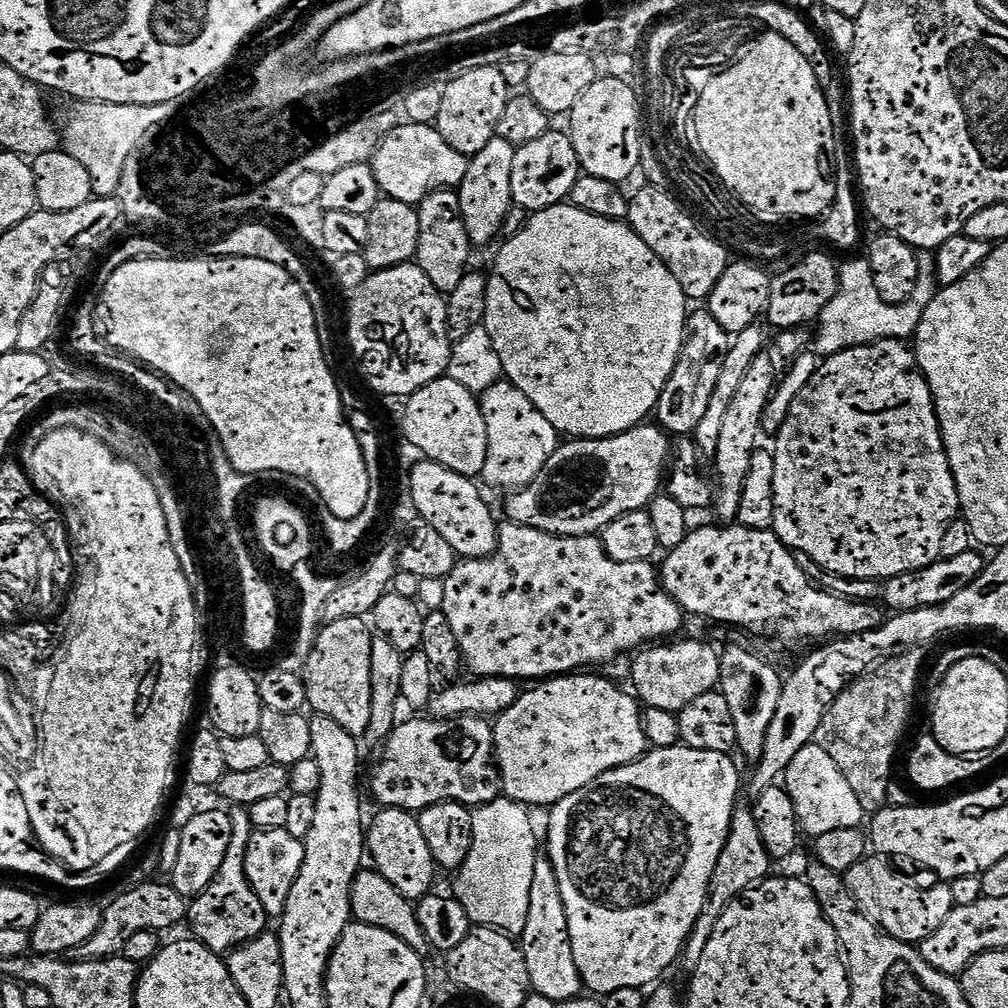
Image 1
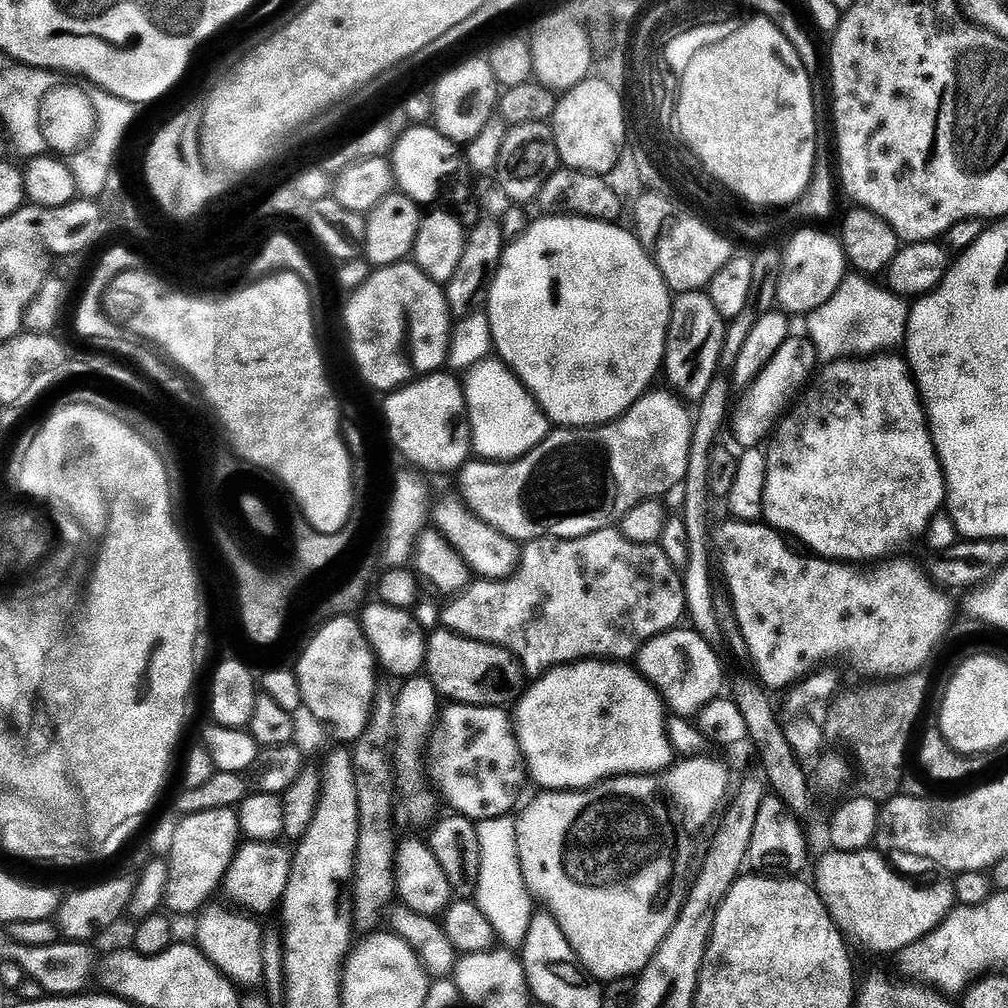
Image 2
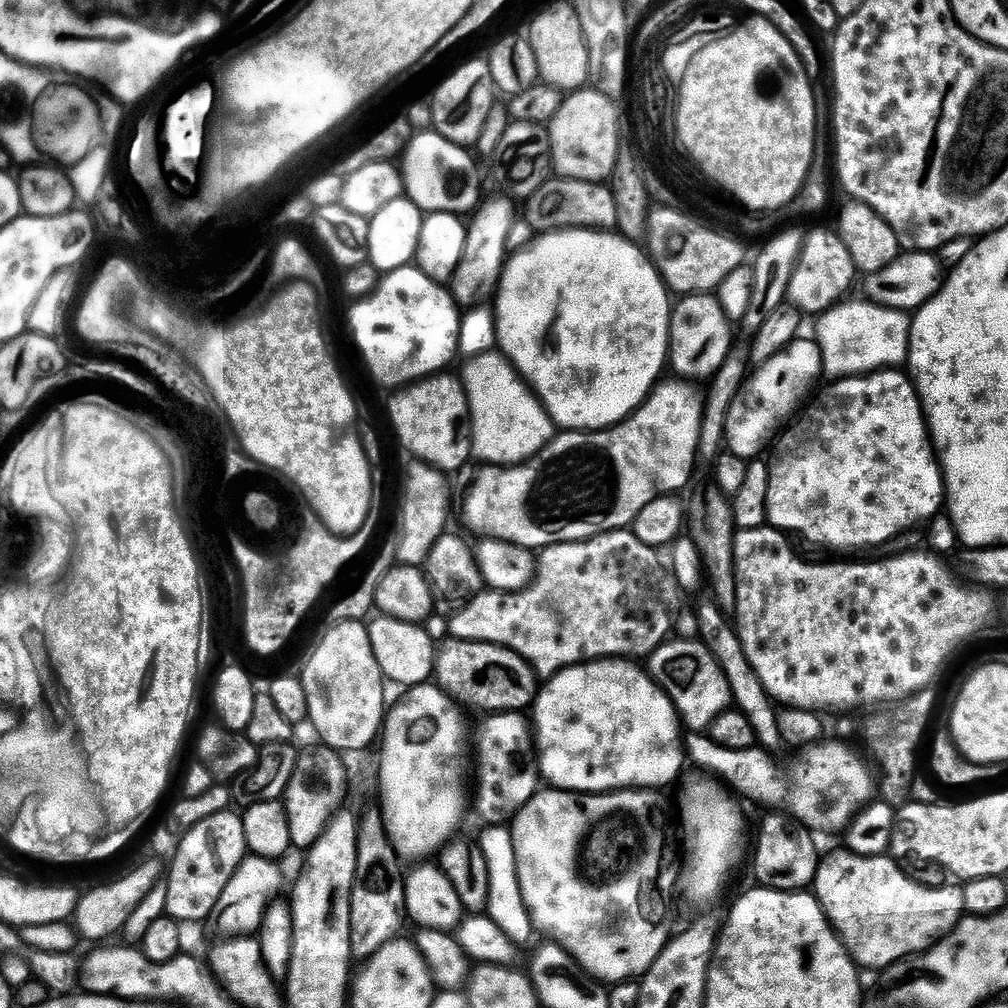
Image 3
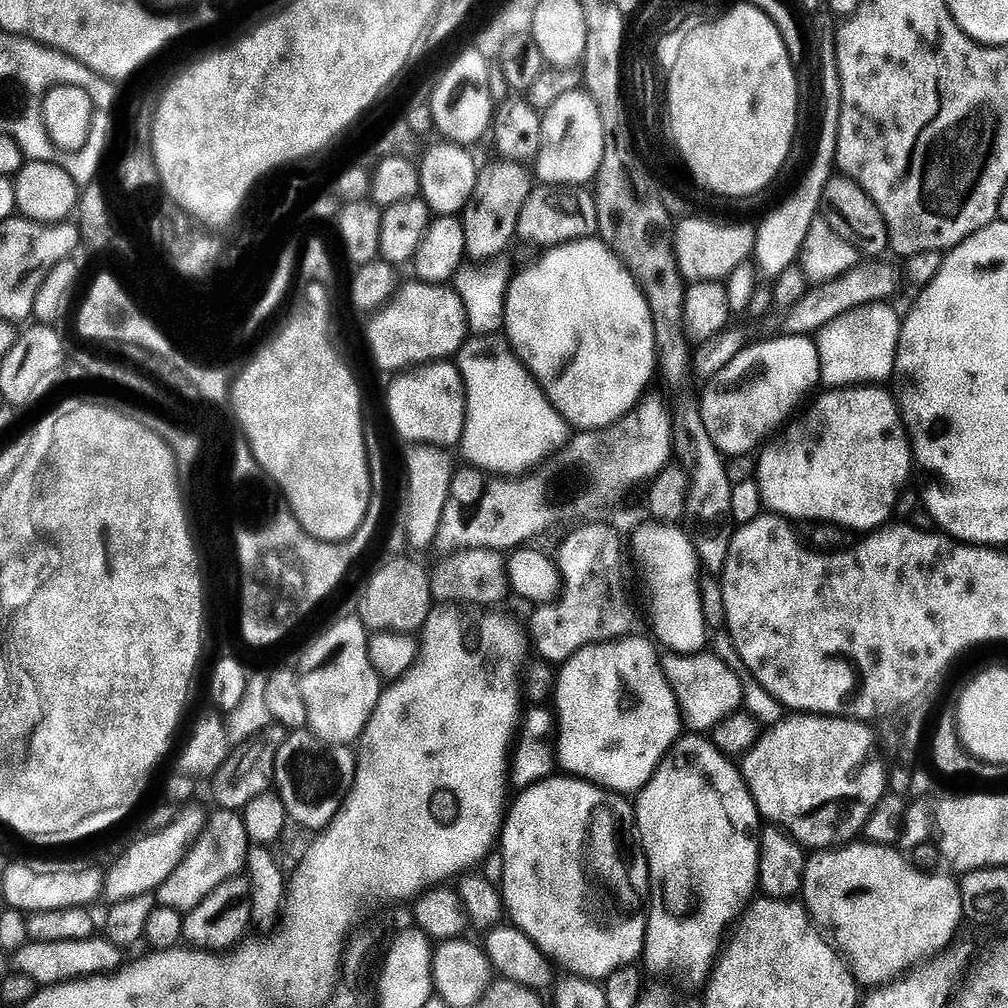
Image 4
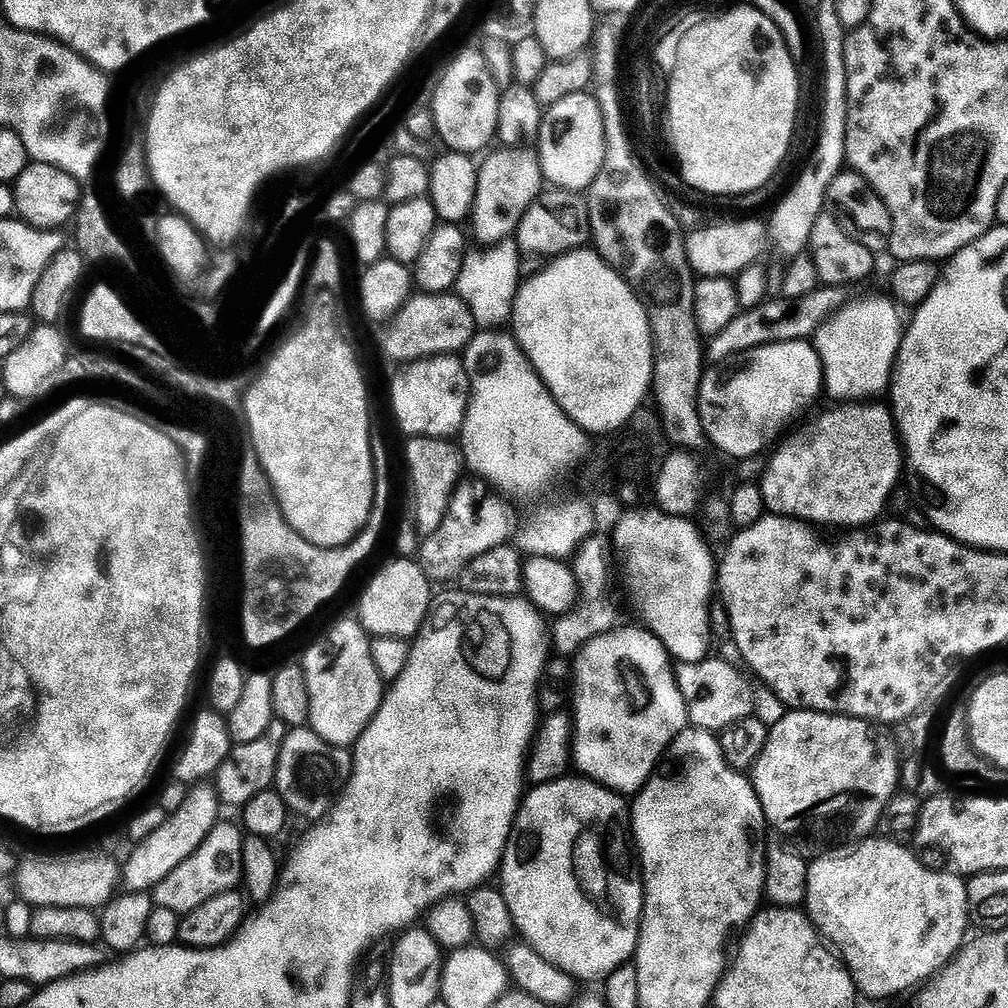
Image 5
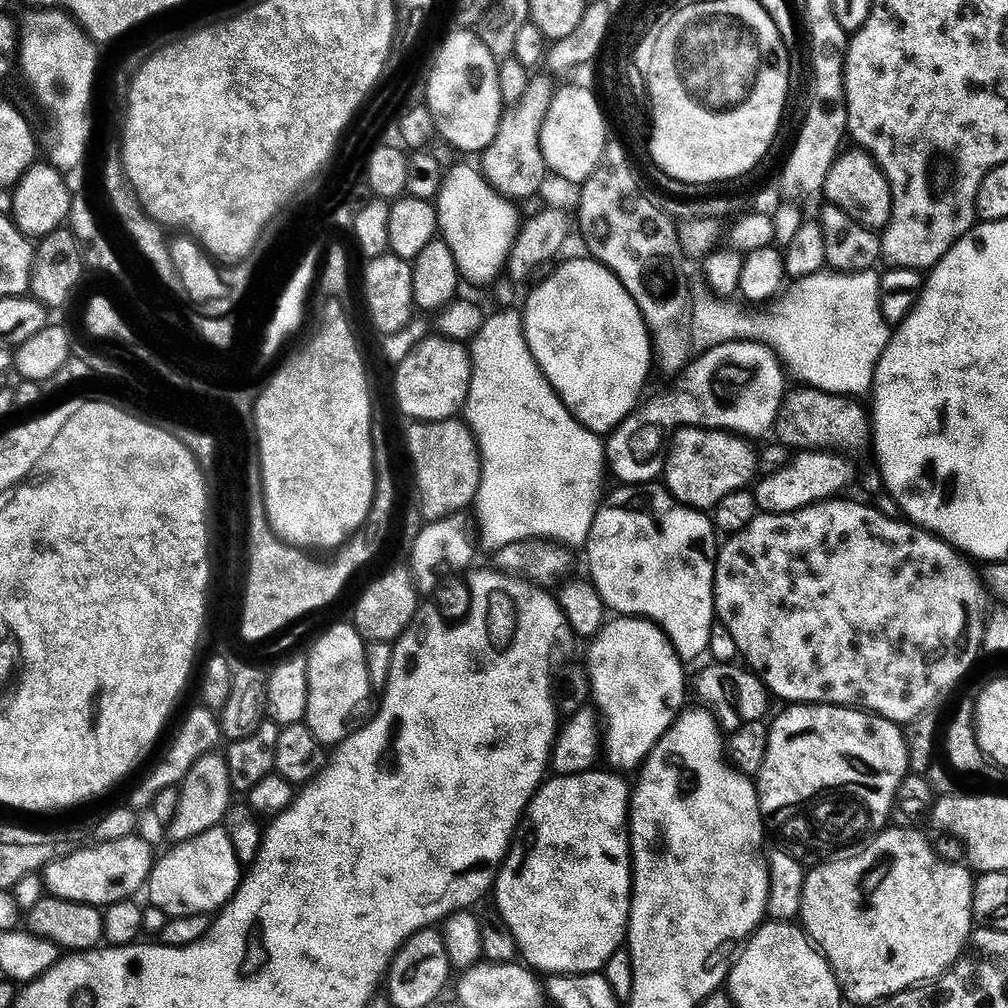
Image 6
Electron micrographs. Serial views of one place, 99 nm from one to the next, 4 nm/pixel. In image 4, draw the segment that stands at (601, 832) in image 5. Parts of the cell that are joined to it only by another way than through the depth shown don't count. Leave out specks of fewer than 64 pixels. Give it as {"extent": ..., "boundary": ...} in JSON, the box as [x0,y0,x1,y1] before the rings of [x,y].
{"extent":[502,774,644,982],"boundary":[[[553,774],[549,776],[548,779],[540,780],[534,786],[523,789],[523,791],[519,793],[520,797],[518,797],[513,804],[511,801],[510,807],[506,812],[506,819],[502,825],[502,848],[504,844],[504,884],[502,880],[502,895],[504,898],[504,906],[510,920],[512,916],[511,923],[523,931],[525,935],[527,935],[529,939],[536,944],[538,950],[541,951],[541,954],[548,957],[553,965],[558,966],[558,964],[561,964],[561,966],[564,967],[563,971],[565,973],[573,976],[580,976],[584,980],[595,980],[597,982],[604,982],[609,976],[612,976],[620,968],[627,968],[624,960],[628,960],[632,965],[635,965],[644,955],[644,940],[632,940],[632,944],[624,944],[624,934],[630,928],[630,922],[628,922],[627,918],[619,916],[622,915],[619,911],[611,911],[608,909],[608,900],[612,900],[613,898],[613,896],[608,896],[608,848],[612,848],[612,828],[608,828],[608,812],[624,812],[624,808],[620,808],[620,804],[616,804],[616,800],[608,800],[608,791],[609,789],[601,788],[598,784],[593,784],[587,780],[581,780],[571,774]]]}

